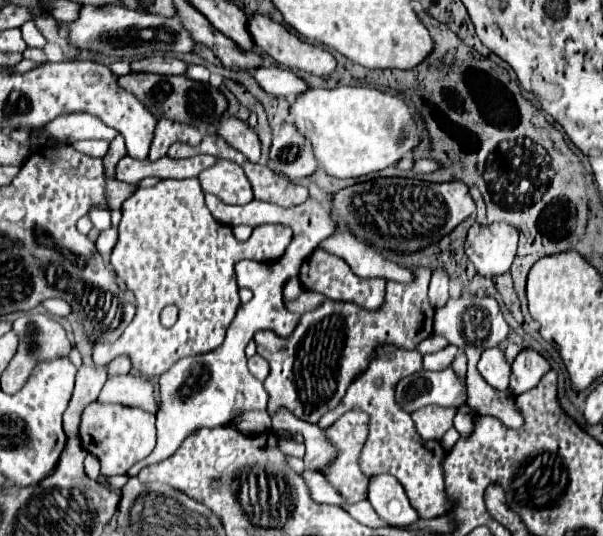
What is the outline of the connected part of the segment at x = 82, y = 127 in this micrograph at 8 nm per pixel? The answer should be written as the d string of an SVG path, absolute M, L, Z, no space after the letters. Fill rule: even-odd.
M73 112L63 114L61 118L45 124L45 132L51 138L63 140L63 142L77 142L77 140L107 140L111 142L117 132L109 126L105 126L97 116L85 114L85 112Z

